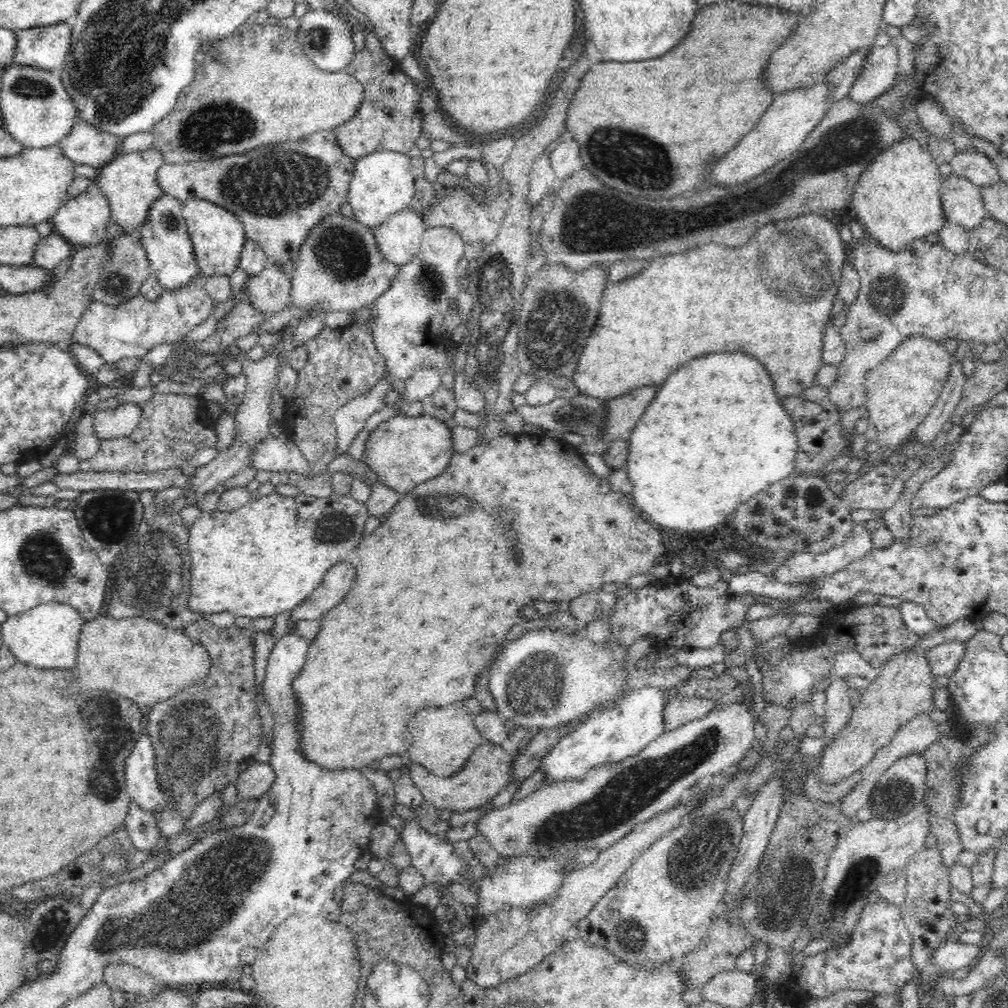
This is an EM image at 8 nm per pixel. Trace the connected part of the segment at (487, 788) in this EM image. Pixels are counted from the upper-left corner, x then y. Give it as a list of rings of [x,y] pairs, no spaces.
[[[484,742],[474,750],[471,758],[468,758],[466,766],[450,777],[433,775],[418,764],[408,764],[404,767],[404,771],[420,789],[423,800],[428,804],[433,804],[443,811],[463,812],[491,802],[502,788],[514,782],[514,760],[520,751],[521,748],[510,755],[502,749],[502,746]]]

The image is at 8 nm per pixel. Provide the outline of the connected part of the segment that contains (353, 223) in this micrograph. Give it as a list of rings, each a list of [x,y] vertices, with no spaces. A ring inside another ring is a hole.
[[[340,212],[322,218],[322,222],[310,230],[294,266],[289,274],[292,281],[290,306],[313,312],[309,314],[312,318],[325,317],[334,310],[357,311],[376,302],[390,290],[400,268],[380,253],[372,229]]]

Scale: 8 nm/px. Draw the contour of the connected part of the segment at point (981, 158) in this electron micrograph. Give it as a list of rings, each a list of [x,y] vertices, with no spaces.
[[[973,147],[968,151],[957,152],[952,159],[951,166],[953,174],[982,188],[1000,181],[999,172],[993,165],[992,159]]]

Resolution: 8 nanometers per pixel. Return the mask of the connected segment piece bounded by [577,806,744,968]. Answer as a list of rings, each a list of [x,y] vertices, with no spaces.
[[[734,806],[710,816],[686,817],[684,822],[654,842],[598,900],[577,924],[579,937],[592,946],[601,946],[630,966],[655,968],[670,960],[680,960],[706,938],[708,929],[726,895],[730,866],[744,836],[743,817]]]

